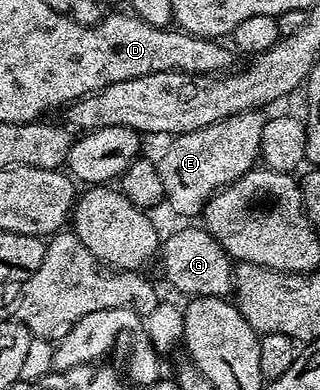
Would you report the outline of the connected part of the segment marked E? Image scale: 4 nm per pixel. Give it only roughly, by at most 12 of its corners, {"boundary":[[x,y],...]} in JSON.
{"boundary":[[266,114],[178,133],[156,162],[193,219],[261,157]]}

